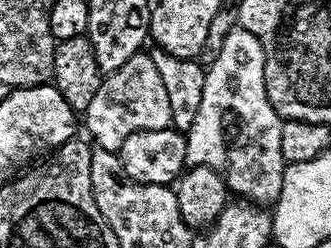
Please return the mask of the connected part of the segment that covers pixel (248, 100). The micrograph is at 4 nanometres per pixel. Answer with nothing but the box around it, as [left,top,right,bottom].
[186,26,286,206]

